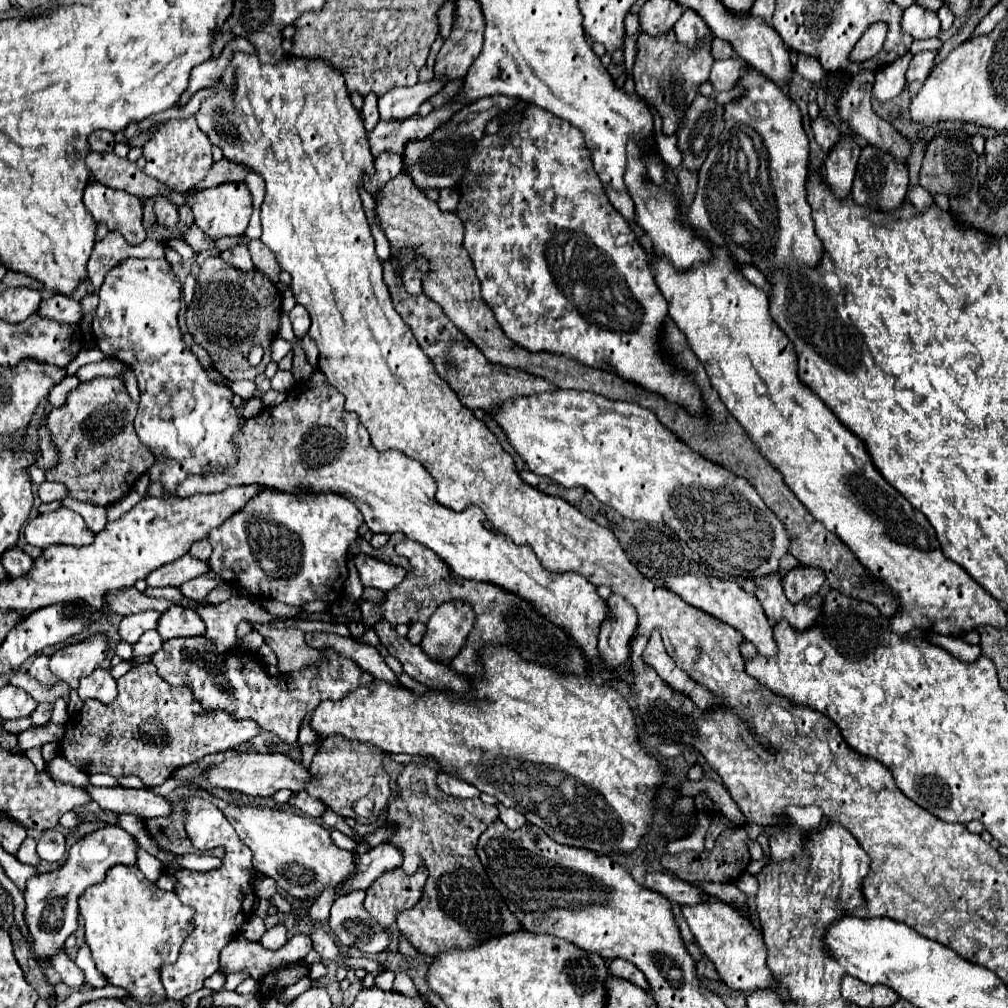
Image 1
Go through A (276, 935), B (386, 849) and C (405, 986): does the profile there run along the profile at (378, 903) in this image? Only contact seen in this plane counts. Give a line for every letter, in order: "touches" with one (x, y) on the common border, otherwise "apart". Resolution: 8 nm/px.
A: apart
B: touches (380, 876)
C: apart

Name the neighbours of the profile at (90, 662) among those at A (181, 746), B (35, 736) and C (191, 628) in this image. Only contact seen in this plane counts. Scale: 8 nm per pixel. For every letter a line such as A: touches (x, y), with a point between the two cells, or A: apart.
A: apart
B: apart
C: apart

